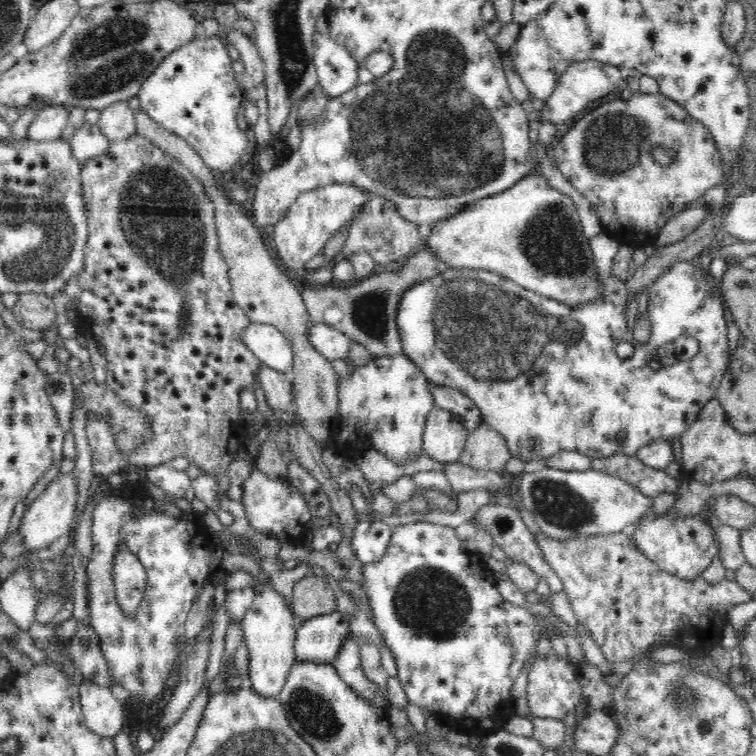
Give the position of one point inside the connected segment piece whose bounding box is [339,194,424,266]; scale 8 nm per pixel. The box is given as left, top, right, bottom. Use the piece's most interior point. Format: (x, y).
(380, 230)

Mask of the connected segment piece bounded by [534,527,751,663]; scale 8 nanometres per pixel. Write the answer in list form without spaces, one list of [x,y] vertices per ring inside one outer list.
[[[626,527],[616,534],[576,536],[564,542],[552,540],[541,531],[537,537],[534,536],[544,553],[544,558],[562,581],[563,591],[570,599],[577,622],[591,634],[606,660],[609,663],[628,662],[638,652],[664,644],[684,648],[685,652],[701,650],[705,655],[710,652],[710,648],[720,646],[722,628],[729,622],[730,608],[736,604],[748,602],[751,599],[751,593],[740,587],[736,580],[730,582],[726,579],[718,584],[709,584],[701,577],[685,580],[662,571],[654,561],[636,547],[630,534],[632,534],[632,528]]]

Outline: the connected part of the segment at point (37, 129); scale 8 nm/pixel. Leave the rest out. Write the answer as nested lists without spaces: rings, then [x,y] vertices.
[[[50,107],[37,112],[34,122],[28,126],[26,137],[31,141],[56,139],[66,128],[70,109]]]

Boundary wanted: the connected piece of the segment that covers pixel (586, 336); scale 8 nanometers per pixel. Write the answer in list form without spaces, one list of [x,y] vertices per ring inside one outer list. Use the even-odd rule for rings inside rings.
[[[602,232],[599,236],[589,240],[593,256],[593,264],[596,268],[596,275],[600,277],[600,281],[604,283],[604,290],[600,294],[598,300],[582,304],[578,308],[570,308],[564,306],[555,300],[538,296],[535,292],[526,290],[518,286],[515,282],[504,278],[500,274],[480,269],[455,269],[445,268],[434,277],[428,280],[422,280],[408,287],[403,293],[397,308],[397,327],[401,338],[403,353],[421,370],[423,376],[427,378],[430,386],[439,384],[439,386],[447,386],[452,390],[457,390],[474,401],[474,404],[480,409],[483,422],[490,429],[497,431],[498,434],[504,436],[508,451],[512,457],[518,458],[525,463],[535,461],[537,459],[548,459],[554,457],[555,454],[563,451],[576,450],[580,454],[586,454],[590,459],[608,459],[613,455],[625,455],[626,457],[635,457],[636,452],[644,446],[651,444],[657,439],[672,440],[674,437],[682,435],[691,423],[696,420],[698,413],[702,410],[706,403],[715,398],[717,388],[727,370],[729,362],[729,344],[728,344],[728,327],[723,319],[724,310],[722,309],[722,295],[718,293],[718,279],[714,278],[708,270],[699,265],[697,260],[679,261],[671,265],[661,274],[650,288],[650,298],[648,300],[649,313],[651,320],[651,337],[646,343],[634,342],[626,326],[625,320],[625,303],[626,292],[624,282],[611,276],[611,270],[614,257],[616,256],[619,242],[608,236],[606,232]],[[680,336],[692,336],[698,341],[699,350],[694,358],[688,361],[674,361],[670,366],[661,367],[658,370],[652,370],[646,361],[646,356],[650,352],[654,352],[658,347],[678,340]],[[630,340],[634,347],[632,356],[628,358],[620,358],[616,353],[616,345],[619,341]],[[619,431],[626,433],[626,440],[619,445],[617,435]]]

